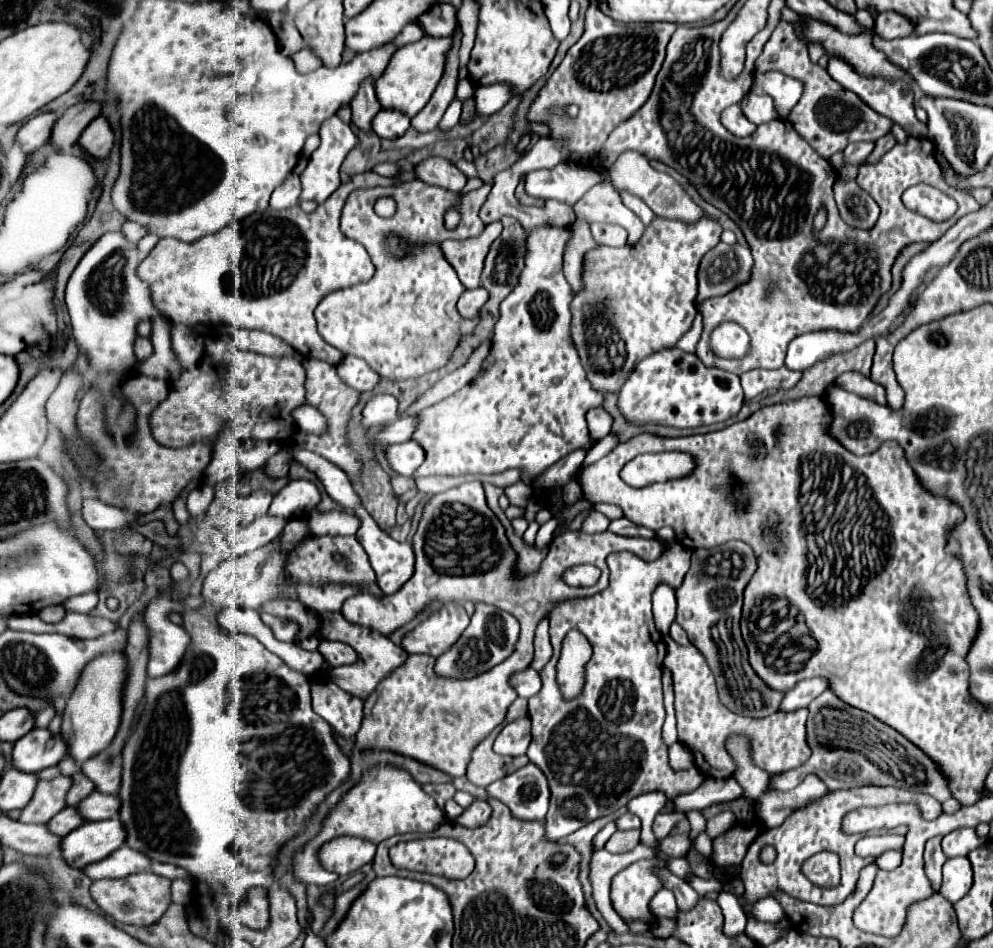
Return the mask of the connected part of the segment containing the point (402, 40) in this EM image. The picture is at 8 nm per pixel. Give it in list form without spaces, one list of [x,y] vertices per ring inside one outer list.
[[[409,24],[405,26],[405,30],[393,40],[393,44],[397,46],[403,46],[403,44],[411,44],[411,42],[417,42],[425,36],[425,30],[421,30],[421,24]]]

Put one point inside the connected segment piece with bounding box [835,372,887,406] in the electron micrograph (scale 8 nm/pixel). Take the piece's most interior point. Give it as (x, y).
(853, 381)

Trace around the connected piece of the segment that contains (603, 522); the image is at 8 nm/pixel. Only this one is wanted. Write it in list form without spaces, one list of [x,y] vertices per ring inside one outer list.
[[[593,510],[593,512],[587,516],[587,520],[583,522],[583,528],[581,528],[581,530],[593,534],[593,532],[605,532],[607,526],[609,526],[609,518],[603,516],[601,512]]]

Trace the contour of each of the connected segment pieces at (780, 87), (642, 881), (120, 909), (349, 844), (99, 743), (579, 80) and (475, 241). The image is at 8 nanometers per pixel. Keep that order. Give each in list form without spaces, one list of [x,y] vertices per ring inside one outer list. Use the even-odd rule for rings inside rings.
[[[765,72],[755,74],[753,94],[767,94],[775,100],[775,108],[781,118],[787,118],[791,108],[799,102],[803,94],[803,82],[797,78],[785,76],[781,72]]]
[[[641,860],[625,870],[621,870],[611,882],[611,900],[625,920],[645,920],[653,924],[653,914],[649,912],[649,900],[657,890],[663,888],[661,880],[651,872],[653,866],[665,866],[661,860]]]
[[[153,872],[131,874],[119,880],[95,880],[91,884],[91,896],[99,904],[99,908],[117,922],[133,926],[149,926],[155,924],[171,904],[171,880],[157,876]]]
[[[339,836],[327,842],[321,848],[321,862],[327,870],[347,876],[355,870],[359,870],[363,864],[369,864],[375,856],[377,846],[369,840],[353,838],[353,836]]]
[[[125,652],[99,654],[85,666],[73,694],[67,698],[61,736],[69,746],[69,756],[79,764],[103,752],[117,734],[121,724],[121,682],[125,682]]]
[[[595,4],[589,6],[583,36],[569,48],[565,60],[547,80],[527,114],[529,122],[545,122],[547,118],[553,118],[551,138],[561,150],[563,162],[567,162],[569,156],[587,158],[597,154],[607,136],[645,104],[675,28],[677,26],[669,22],[623,24],[605,16]],[[569,104],[577,104],[581,110],[573,122],[569,122],[563,112]]]
[[[491,222],[485,226],[485,230],[467,240],[445,240],[441,244],[441,250],[449,264],[455,268],[459,280],[467,288],[479,288],[481,284],[481,270],[483,260],[489,252],[491,242],[501,234],[501,222]]]

